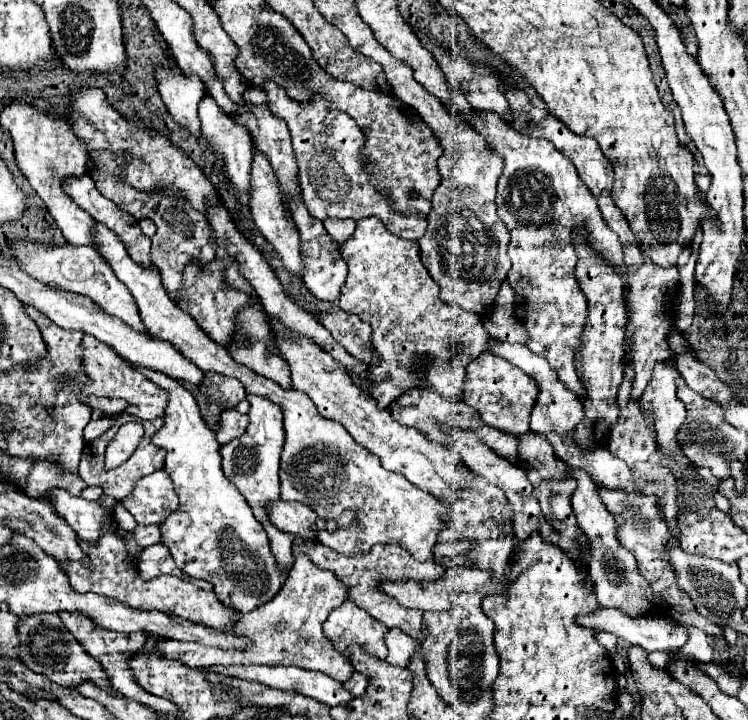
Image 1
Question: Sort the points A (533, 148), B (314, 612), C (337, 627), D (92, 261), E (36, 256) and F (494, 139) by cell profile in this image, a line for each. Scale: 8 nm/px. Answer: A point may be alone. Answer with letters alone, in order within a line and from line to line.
A F
B
C
D E

